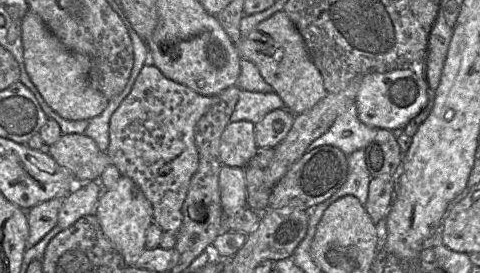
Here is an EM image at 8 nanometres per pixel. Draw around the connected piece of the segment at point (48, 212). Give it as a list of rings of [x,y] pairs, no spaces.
[[[64,198],[41,202],[26,211],[29,227],[27,247],[38,243],[58,223],[59,210]]]

